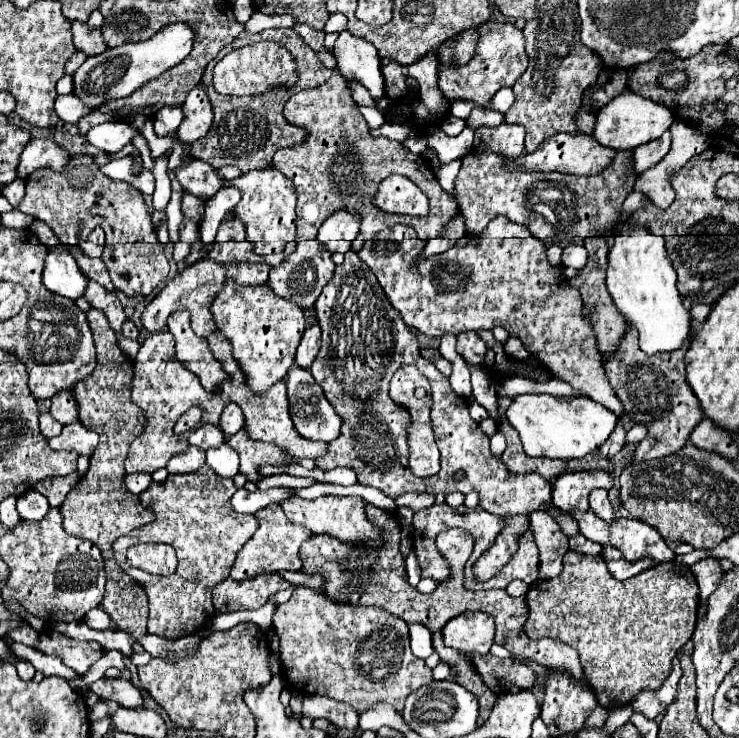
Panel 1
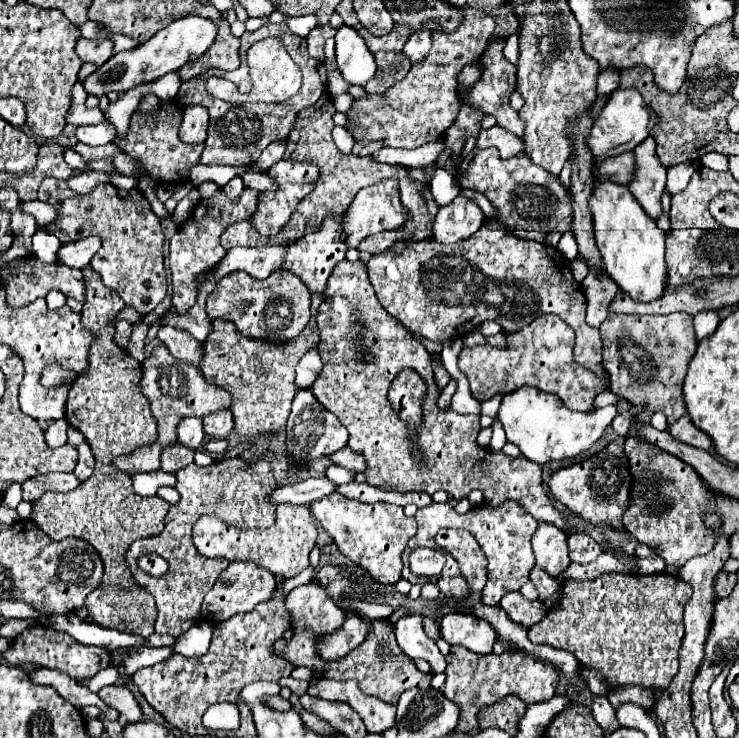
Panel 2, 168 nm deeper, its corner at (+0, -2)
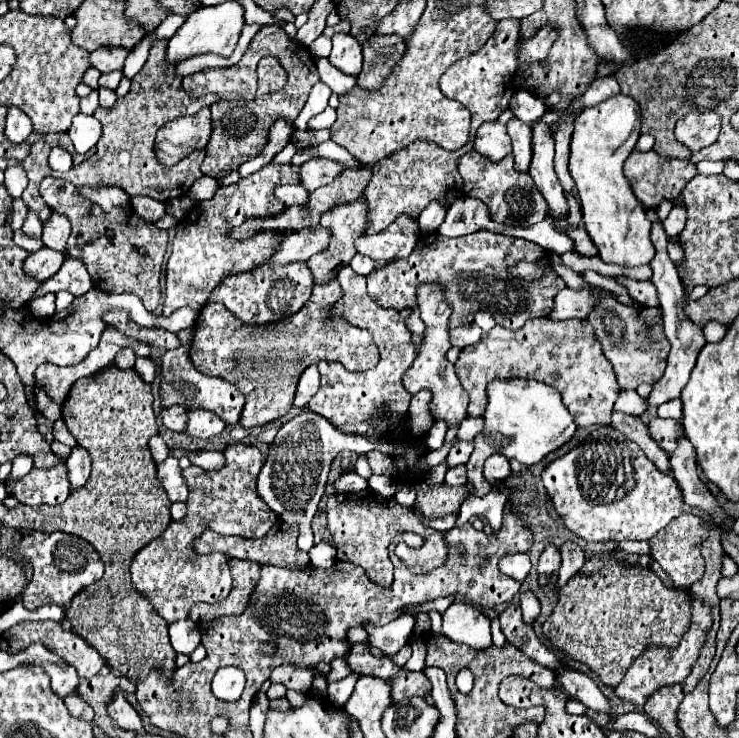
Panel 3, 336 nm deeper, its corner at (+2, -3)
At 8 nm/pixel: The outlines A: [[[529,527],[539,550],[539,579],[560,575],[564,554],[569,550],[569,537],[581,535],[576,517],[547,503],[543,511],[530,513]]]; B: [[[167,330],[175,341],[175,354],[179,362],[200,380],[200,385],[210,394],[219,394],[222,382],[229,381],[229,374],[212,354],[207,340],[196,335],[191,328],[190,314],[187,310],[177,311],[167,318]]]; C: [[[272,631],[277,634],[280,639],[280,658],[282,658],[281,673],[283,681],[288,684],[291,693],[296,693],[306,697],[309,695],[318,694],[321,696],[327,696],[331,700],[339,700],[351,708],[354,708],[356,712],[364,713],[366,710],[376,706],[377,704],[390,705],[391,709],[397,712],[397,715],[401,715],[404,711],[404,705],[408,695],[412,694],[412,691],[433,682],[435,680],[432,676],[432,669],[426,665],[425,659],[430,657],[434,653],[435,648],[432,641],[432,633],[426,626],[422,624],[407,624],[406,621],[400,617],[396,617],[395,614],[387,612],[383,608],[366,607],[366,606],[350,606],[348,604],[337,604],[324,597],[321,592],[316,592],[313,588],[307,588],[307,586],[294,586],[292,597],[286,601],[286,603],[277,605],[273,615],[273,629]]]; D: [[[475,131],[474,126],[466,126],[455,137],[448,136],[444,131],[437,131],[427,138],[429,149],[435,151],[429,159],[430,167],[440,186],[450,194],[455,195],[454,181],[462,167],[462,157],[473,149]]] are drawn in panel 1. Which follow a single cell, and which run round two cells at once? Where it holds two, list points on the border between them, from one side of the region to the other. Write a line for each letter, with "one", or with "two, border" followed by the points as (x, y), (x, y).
A: two, border (544, 510), (551, 515), (568, 537)
B: one
C: two, border (409, 625), (409, 647), (416, 656), (424, 659)
D: two, border (435, 152), (442, 161), (461, 157)

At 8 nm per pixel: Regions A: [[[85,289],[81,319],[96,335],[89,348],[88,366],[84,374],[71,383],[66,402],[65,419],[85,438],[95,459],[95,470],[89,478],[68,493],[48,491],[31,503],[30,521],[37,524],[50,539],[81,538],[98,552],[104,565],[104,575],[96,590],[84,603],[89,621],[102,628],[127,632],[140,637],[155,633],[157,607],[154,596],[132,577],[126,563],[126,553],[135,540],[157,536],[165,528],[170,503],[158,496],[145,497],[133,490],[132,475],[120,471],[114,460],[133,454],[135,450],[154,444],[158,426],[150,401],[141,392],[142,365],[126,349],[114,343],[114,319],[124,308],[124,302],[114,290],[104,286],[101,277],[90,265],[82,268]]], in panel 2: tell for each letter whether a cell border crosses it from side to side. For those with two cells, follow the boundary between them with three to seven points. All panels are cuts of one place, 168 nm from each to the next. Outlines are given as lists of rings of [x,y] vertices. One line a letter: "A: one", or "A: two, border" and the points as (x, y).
A: one

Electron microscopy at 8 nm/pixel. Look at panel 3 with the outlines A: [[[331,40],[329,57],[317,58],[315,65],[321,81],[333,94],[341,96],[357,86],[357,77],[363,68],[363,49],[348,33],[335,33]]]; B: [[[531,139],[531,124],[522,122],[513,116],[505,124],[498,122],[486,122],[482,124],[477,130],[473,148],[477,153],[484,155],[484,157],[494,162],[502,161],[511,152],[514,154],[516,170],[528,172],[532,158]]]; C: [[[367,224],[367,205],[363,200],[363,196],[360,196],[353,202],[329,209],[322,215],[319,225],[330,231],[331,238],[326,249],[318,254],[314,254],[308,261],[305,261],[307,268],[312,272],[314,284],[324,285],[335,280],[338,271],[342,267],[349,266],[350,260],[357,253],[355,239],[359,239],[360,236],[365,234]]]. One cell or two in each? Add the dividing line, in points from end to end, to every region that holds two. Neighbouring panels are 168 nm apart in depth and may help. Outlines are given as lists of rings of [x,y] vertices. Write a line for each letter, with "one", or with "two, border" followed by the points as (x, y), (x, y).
A: two, border (329, 57), (328, 59), (345, 74), (356, 77)
B: two, border (505, 124), (505, 129), (510, 139), (511, 151)
C: one

